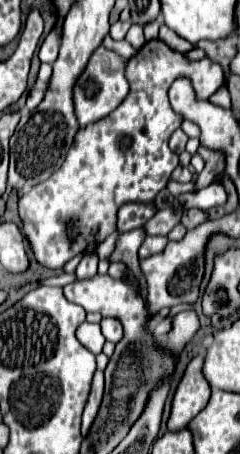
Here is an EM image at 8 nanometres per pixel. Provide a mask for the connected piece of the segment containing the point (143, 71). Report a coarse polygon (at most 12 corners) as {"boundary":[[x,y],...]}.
{"boundary":[[159,39],[128,60],[130,96],[82,128],[18,200],[36,260],[63,268],[150,204],[178,166],[168,88],[200,98],[220,64]]}

